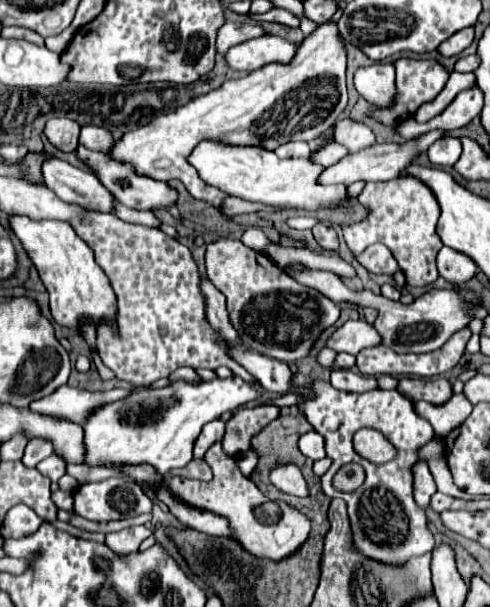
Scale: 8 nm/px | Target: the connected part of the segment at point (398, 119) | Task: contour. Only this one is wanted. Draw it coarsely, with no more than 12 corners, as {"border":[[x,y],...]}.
{"border":[[398,58],[392,106],[368,116],[398,126],[438,96],[448,70],[436,60]]}

